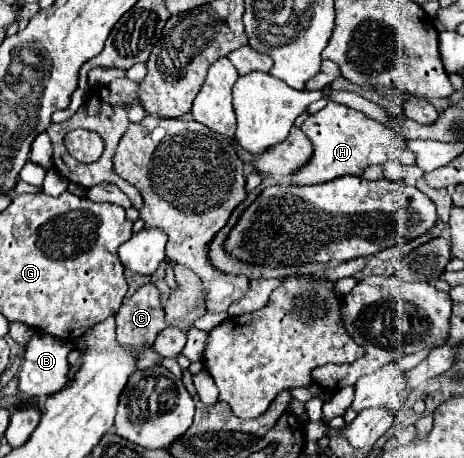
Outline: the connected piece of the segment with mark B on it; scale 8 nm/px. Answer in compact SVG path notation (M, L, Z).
M35 333L23 355L19 373L19 393L47 397L67 385L69 363L67 353L73 349L71 343L57 341L49 333Z

